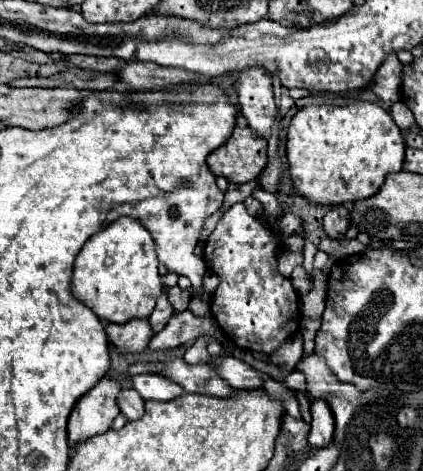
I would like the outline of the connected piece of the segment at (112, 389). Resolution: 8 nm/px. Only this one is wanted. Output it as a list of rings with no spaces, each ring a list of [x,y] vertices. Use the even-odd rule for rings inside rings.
[[[107,375],[99,379],[81,399],[75,403],[69,415],[69,443],[75,445],[93,435],[105,433],[111,429],[113,419],[121,413],[117,407],[119,385]]]

